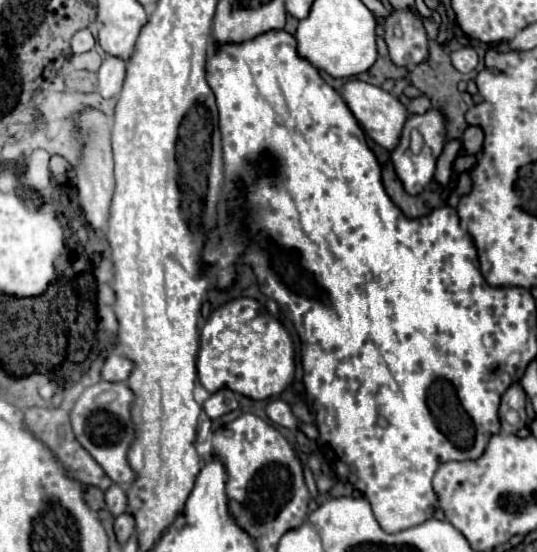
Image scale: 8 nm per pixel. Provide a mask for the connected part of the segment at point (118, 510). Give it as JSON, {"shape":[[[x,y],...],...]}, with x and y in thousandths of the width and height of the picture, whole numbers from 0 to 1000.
{"shape":[[[210,875],[210,879],[196,889],[196,911],[199,911],[199,922],[203,922],[214,937],[225,933],[225,929],[236,926],[236,918],[240,918],[236,889],[233,889],[225,879]]]}

